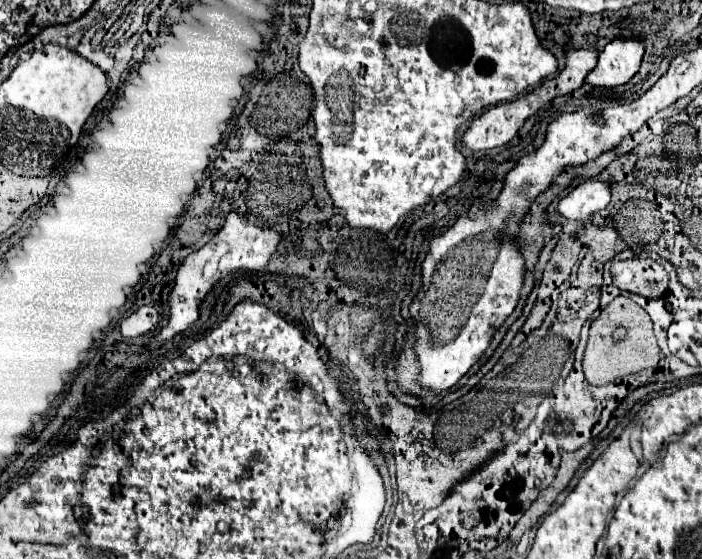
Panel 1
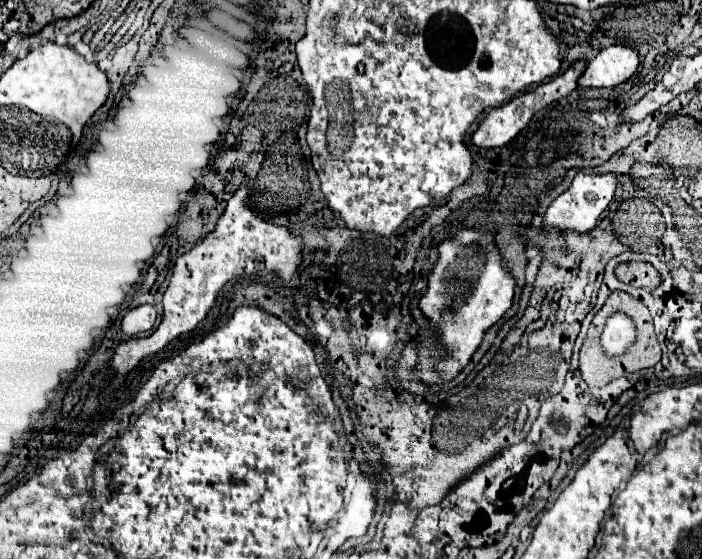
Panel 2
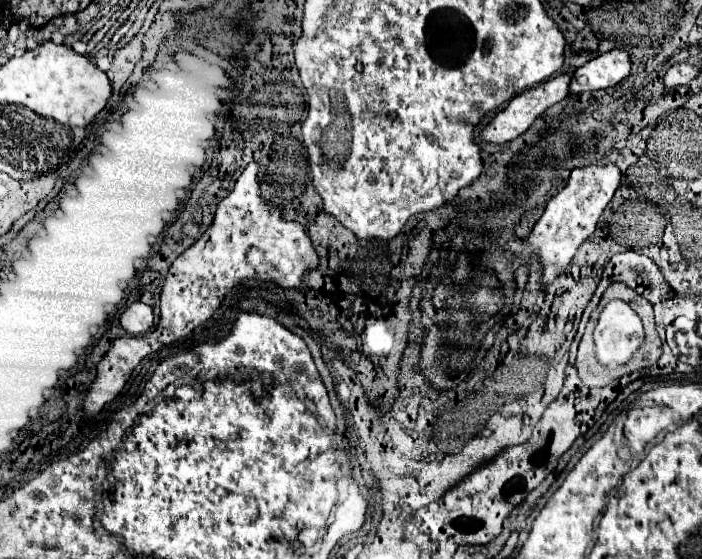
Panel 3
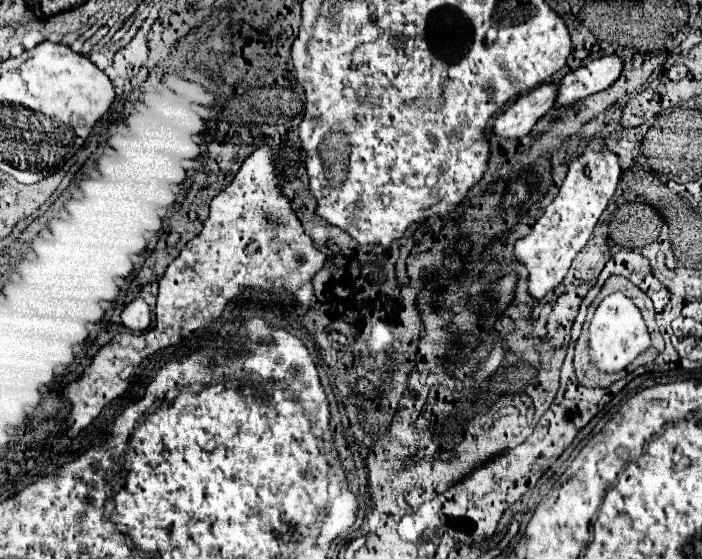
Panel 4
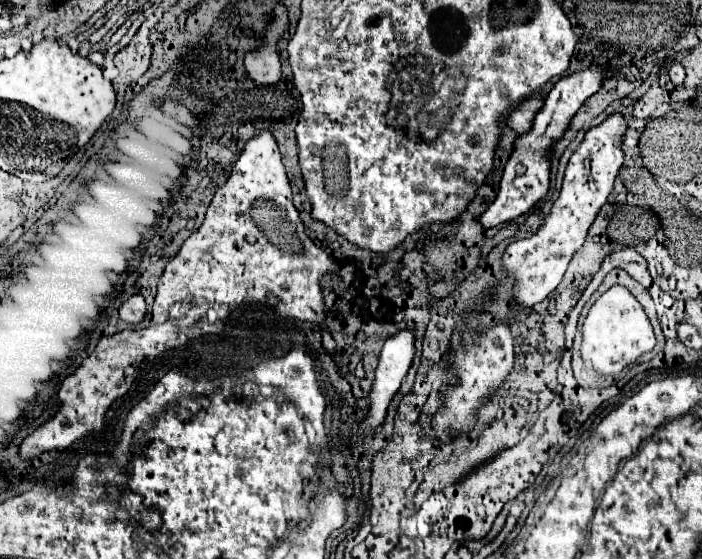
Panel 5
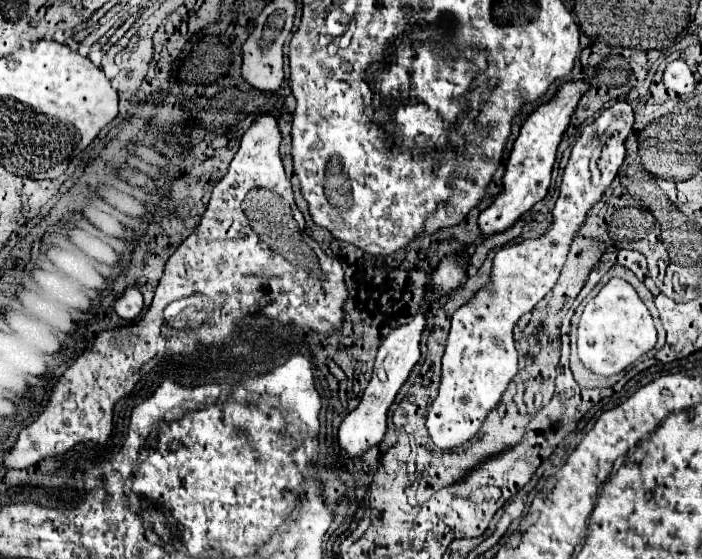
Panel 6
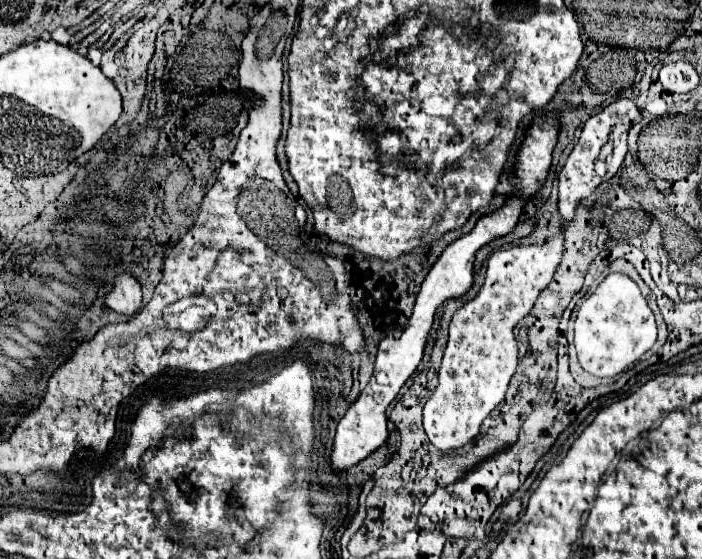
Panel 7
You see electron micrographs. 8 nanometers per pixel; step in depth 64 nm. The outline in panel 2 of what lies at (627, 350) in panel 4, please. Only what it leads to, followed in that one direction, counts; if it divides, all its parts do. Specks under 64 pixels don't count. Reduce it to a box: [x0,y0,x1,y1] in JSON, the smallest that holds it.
[602,314,636,356]

